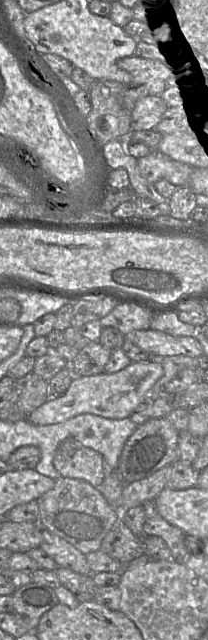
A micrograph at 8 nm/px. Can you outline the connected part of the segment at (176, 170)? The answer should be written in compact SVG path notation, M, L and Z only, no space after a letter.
M158 152L137 159L142 177L150 183L165 179L173 185L189 186L192 166L163 156Z

